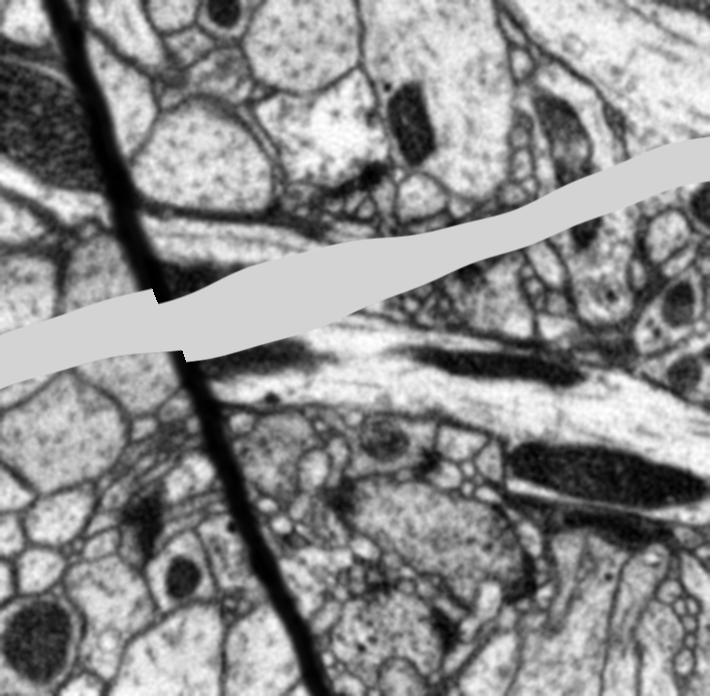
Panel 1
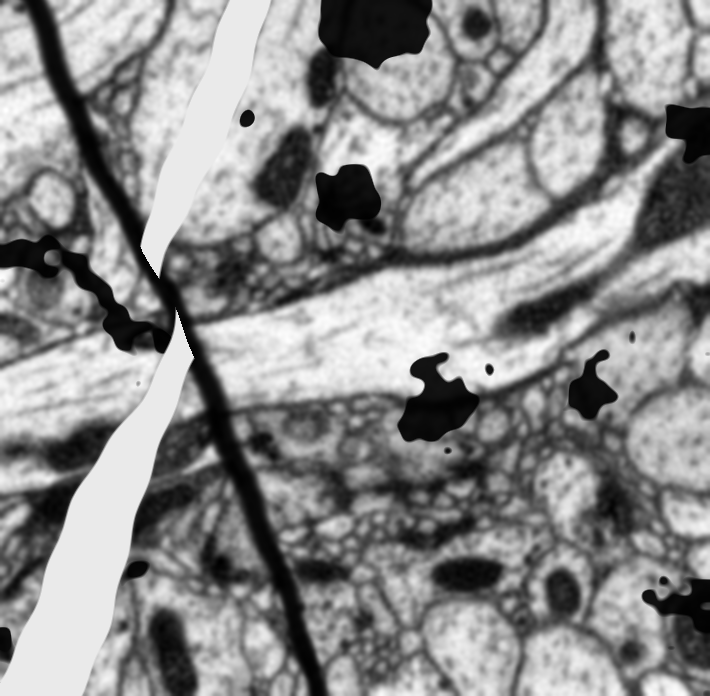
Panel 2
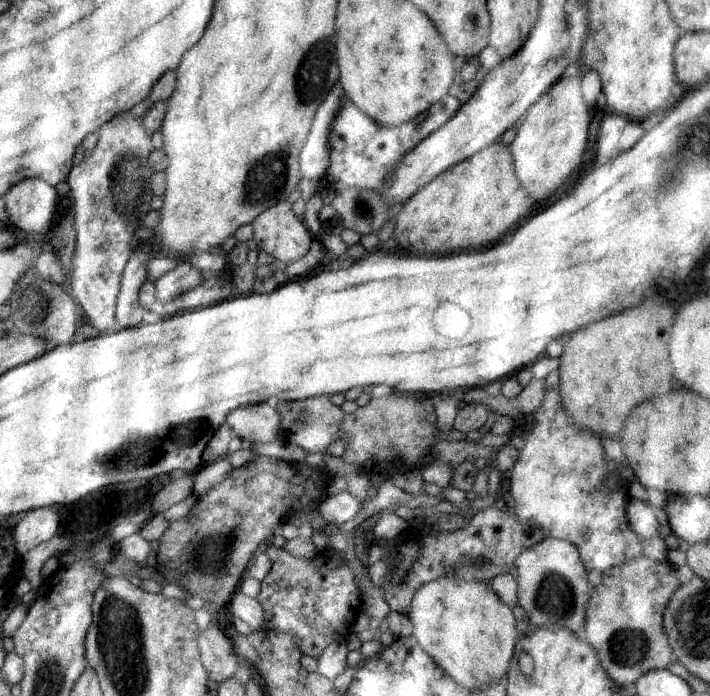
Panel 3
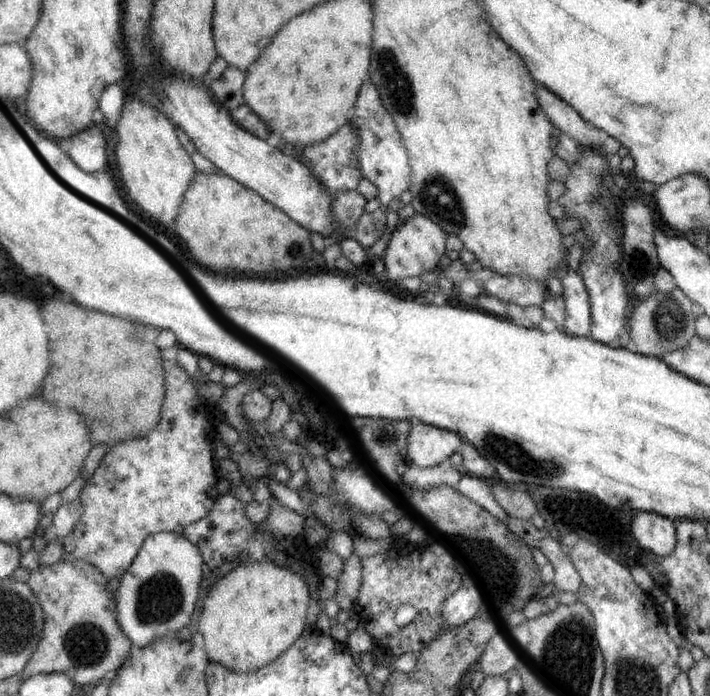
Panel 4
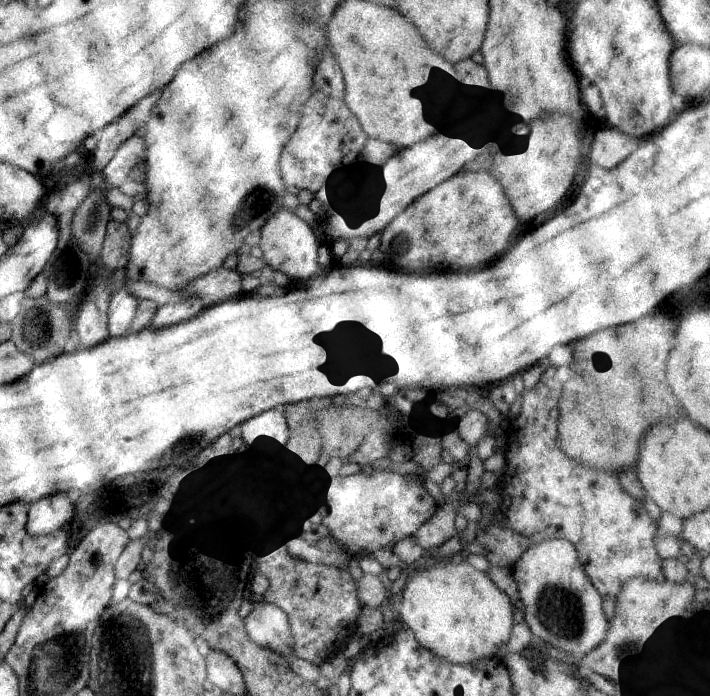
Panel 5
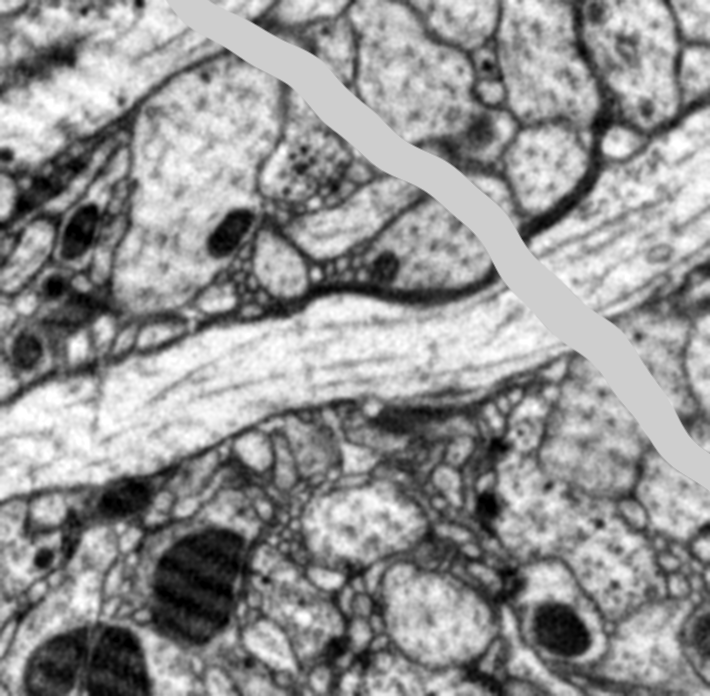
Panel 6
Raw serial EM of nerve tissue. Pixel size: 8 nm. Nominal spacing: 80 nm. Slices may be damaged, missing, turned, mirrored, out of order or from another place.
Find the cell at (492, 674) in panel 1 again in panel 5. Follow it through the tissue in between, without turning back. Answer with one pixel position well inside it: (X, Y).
(223, 672)

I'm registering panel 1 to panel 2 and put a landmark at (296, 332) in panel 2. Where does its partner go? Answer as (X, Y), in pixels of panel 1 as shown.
(398, 350)

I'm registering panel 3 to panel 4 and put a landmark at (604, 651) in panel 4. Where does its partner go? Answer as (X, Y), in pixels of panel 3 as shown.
(86, 633)

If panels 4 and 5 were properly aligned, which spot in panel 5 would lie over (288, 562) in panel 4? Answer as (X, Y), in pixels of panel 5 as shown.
(429, 570)

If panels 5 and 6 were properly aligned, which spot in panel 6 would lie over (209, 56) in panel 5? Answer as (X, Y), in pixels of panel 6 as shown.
(199, 67)

